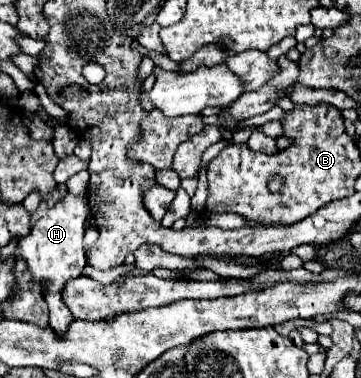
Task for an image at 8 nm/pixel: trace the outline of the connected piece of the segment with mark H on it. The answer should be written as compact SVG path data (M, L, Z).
M66 193L66 197L62 197L56 205L52 205L48 209L48 213L38 219L30 233L20 237L16 243L16 255L24 257L28 263L30 273L34 275L34 279L44 283L46 289L46 303L50 307L50 327L54 327L54 331L58 335L66 333L70 323L74 321L70 309L64 305L62 301L62 287L66 285L68 279L80 277L82 269L86 267L86 255L84 255L84 219L88 217L90 207L88 207L88 197L86 195L72 195Z

